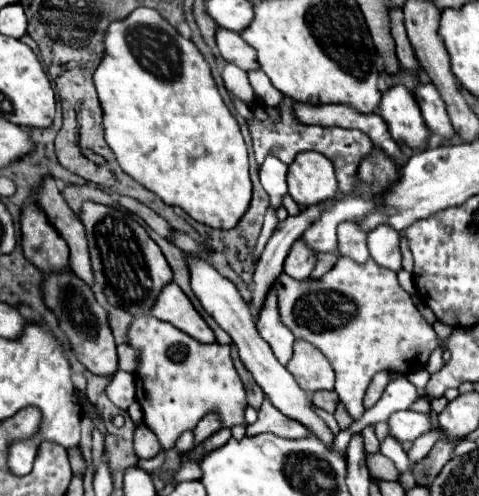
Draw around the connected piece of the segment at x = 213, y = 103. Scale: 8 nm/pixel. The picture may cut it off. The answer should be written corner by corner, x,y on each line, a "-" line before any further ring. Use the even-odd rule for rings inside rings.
137,8
133,14
129,14
125,20
117,20
111,22
107,34
105,34
105,56
93,76
95,80
95,88
99,94
99,102
103,108
103,126
105,126
105,140
109,144
109,148
113,150
119,166
123,168
125,174
129,174
135,182
139,182
143,188
151,190
155,196
159,196
167,206
179,206
183,212
187,212
193,220
211,226
211,228
235,228
237,222
241,220
241,216
247,212
249,208
249,200
251,200
251,180
249,180
249,158
247,158
247,146
245,140
241,136
239,124
235,120
235,116
229,112
229,108
225,106
217,84
211,76
209,64
205,62
205,58
201,56
201,52
197,50
197,46
183,38
165,18
159,16
157,10
153,8

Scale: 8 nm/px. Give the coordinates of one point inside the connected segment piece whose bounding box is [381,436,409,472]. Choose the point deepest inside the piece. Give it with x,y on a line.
391,448

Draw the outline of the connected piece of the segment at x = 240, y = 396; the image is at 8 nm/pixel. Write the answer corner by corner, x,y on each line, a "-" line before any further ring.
139,316
133,320
129,328
129,344
141,350
141,360
139,360
139,370
137,370
137,402
143,408
143,422
153,430
153,434
159,438
161,448
169,450
175,446
177,438
185,430
195,430
197,422
207,416
207,414
217,414
221,420
223,428
233,428
233,426
247,426
245,420
245,388
235,372
233,360
229,356
229,346
223,344
203,344
189,334
173,328
167,322
161,322
153,316

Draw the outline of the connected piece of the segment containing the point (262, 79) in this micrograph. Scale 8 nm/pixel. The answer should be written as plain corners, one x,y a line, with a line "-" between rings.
261,70
249,72
249,82
251,82
259,102
263,102
265,106
277,106
283,100
283,94
277,92
277,88
273,88
271,80

